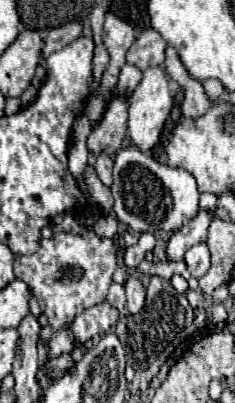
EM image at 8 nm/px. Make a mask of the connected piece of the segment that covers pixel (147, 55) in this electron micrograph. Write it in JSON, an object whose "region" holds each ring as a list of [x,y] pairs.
{"region":[[[144,29],[132,43],[126,61],[142,71],[148,67],[160,67],[166,57],[164,51],[166,51],[166,41],[162,39],[162,35],[156,33],[154,29]]]}

